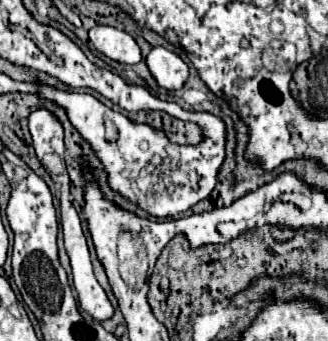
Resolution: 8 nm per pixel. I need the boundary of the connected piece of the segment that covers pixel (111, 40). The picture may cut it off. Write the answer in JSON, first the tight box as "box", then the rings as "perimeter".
{"box":[89,26,143,64],"perimeter":[[[97,26],[89,30],[89,38],[95,44],[95,48],[111,60],[123,64],[139,64],[143,60],[139,44],[133,40],[131,34],[123,30],[117,30],[113,26]]]}

